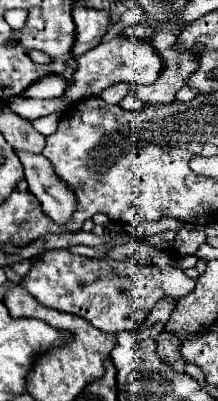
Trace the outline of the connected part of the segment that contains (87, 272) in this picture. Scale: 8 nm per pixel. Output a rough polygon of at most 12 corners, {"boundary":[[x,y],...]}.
{"boundary":[[45,251],[21,285],[101,331],[143,325],[195,281],[135,259]]}

